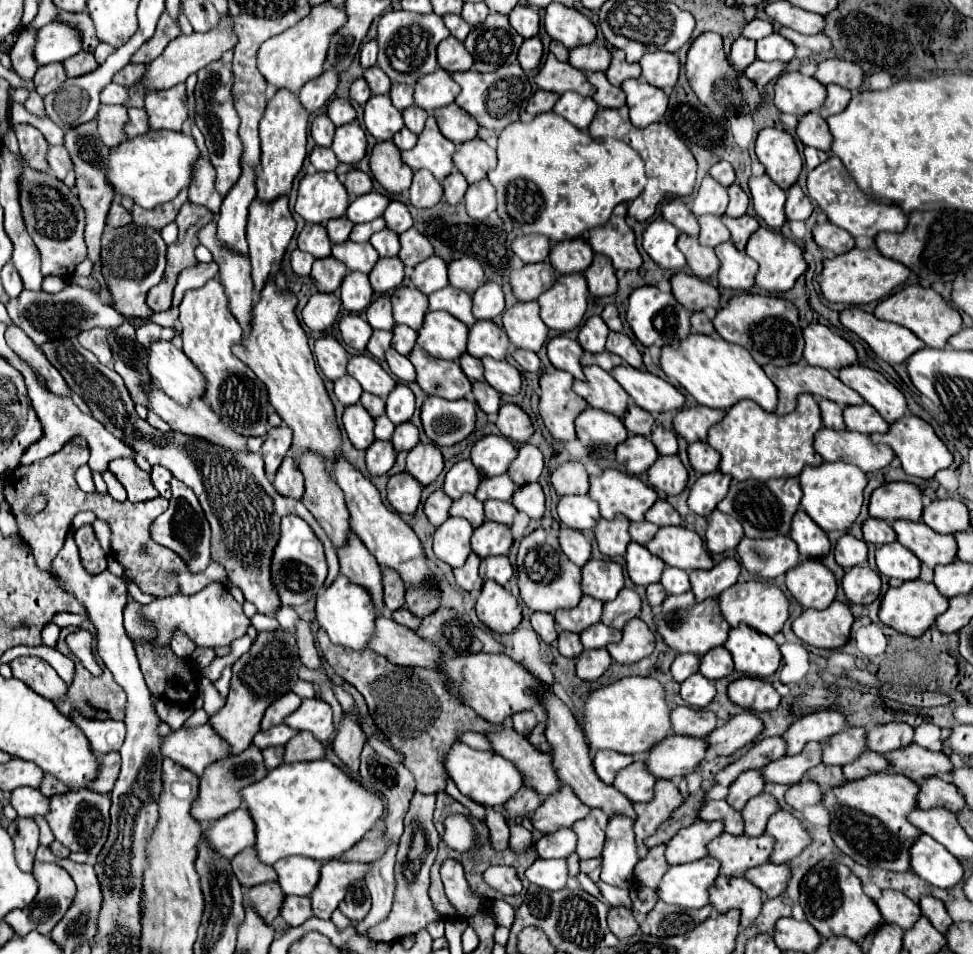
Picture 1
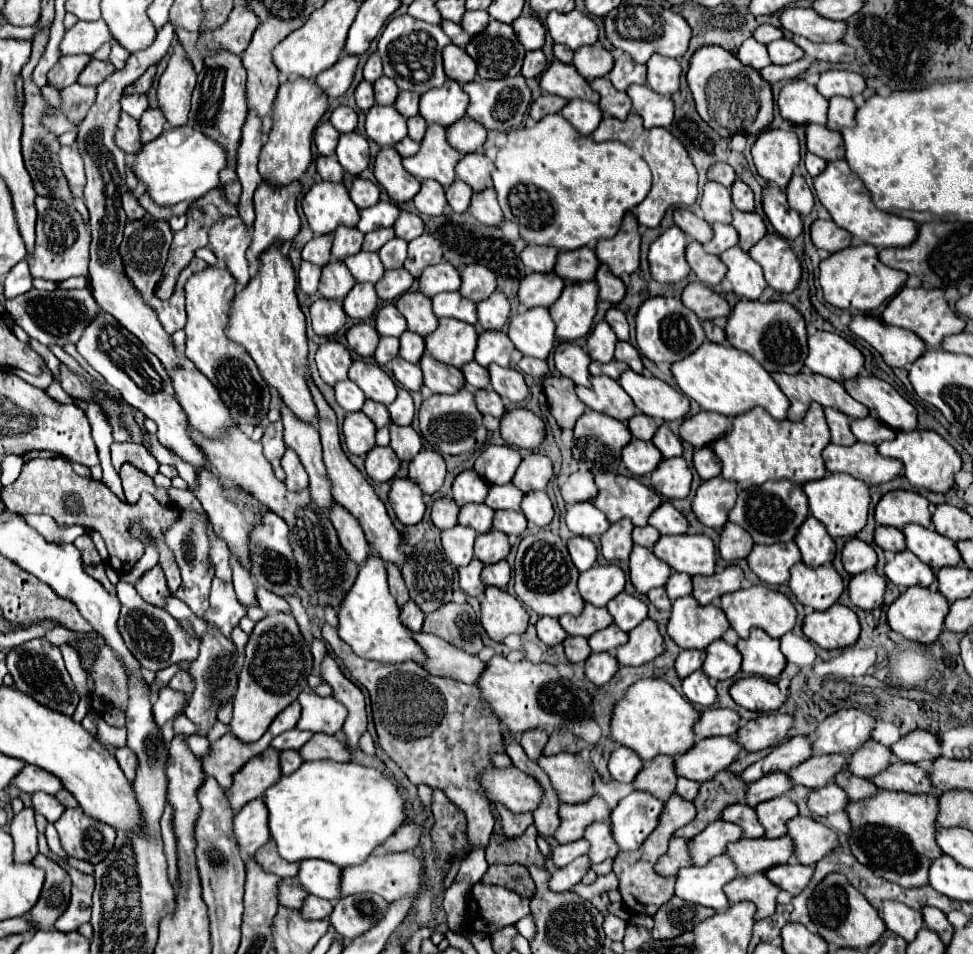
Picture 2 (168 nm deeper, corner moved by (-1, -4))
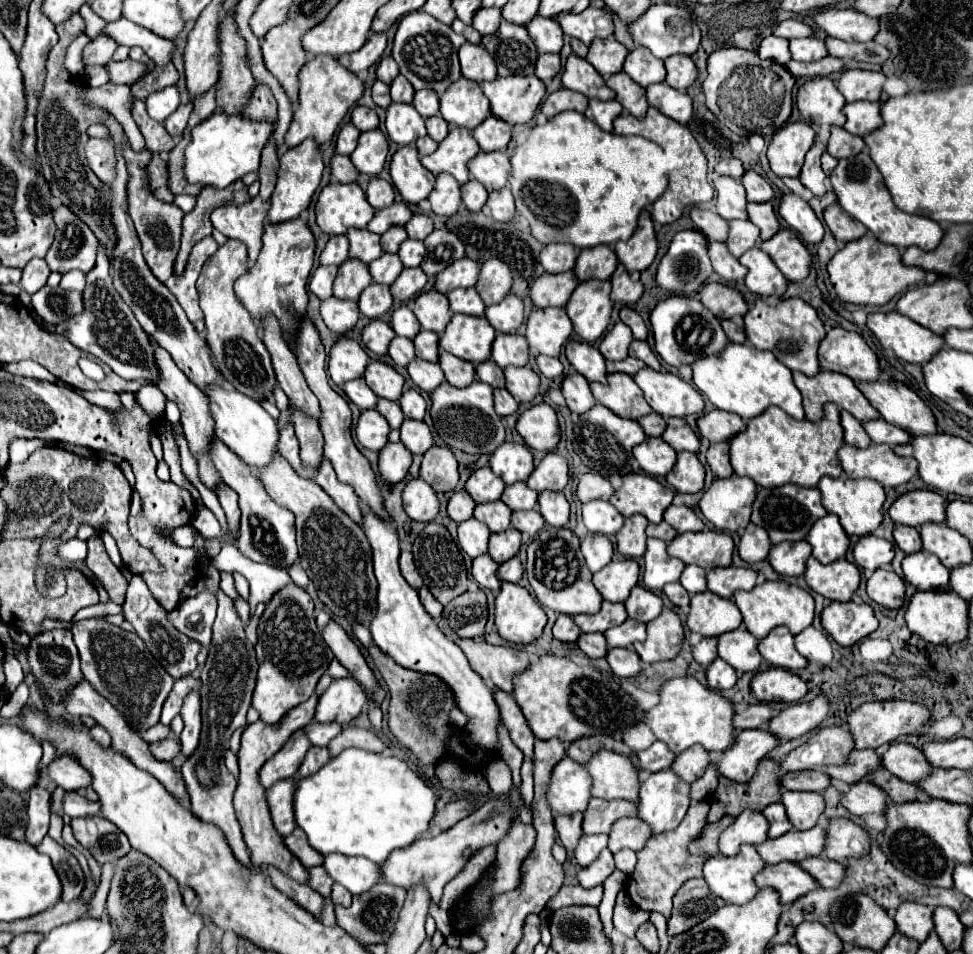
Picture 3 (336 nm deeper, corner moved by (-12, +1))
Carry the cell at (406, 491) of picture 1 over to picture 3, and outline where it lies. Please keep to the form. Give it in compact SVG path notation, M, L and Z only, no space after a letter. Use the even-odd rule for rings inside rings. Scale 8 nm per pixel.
M416 478L404 488L404 510L412 520L432 522L440 510L440 502L430 484Z

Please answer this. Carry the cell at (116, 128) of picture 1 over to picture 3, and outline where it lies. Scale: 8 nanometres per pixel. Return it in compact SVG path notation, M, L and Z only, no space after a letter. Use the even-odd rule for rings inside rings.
M136 100L134 106L132 106L132 118L134 122L138 124L144 140L146 140L146 148L152 150L154 154L160 154L160 152L170 152L176 144L172 140L172 136L168 136L166 128L152 120L146 112L146 104L142 100Z

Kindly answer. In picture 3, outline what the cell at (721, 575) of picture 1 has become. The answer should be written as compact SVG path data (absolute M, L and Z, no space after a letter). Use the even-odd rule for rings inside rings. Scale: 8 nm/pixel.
M712 568L706 578L710 592L722 598L732 598L736 590L752 590L756 584L756 572L752 568Z

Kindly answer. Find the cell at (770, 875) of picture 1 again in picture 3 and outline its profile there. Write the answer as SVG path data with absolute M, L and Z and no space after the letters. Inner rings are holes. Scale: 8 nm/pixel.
M820 856L802 860L802 862L798 862L798 866L802 866L806 872L810 872L822 888L838 888L848 874L848 868L844 864L832 862L828 858L824 860Z

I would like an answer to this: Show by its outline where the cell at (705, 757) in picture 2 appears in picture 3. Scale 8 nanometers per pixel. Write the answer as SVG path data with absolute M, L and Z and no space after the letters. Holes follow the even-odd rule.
M744 730L726 752L716 756L718 772L734 782L748 782L756 774L756 764L780 744L782 740L768 730Z

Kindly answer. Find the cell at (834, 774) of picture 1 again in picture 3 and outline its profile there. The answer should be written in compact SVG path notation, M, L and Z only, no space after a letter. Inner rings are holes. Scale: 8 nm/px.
M880 768L874 774L870 774L870 780L872 780L872 784L878 784L882 790L886 790L894 804L916 802L922 798L920 788L916 788L916 784L908 784L908 782L892 776L892 772L888 772L886 768Z

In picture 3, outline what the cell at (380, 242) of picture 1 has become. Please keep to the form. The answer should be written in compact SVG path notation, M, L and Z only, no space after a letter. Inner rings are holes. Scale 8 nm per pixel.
M410 238L404 240L402 246L400 246L400 250L398 250L398 256L400 256L402 264L408 266L408 268L416 268L416 266L420 266L424 254L426 254L424 242L420 242L420 240L410 240Z

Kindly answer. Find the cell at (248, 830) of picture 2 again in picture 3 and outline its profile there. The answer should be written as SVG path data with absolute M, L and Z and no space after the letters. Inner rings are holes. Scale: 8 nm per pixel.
M296 776L280 780L268 788L268 806L272 820L282 836L292 834L296 828L296 818L292 816L292 784L296 784Z

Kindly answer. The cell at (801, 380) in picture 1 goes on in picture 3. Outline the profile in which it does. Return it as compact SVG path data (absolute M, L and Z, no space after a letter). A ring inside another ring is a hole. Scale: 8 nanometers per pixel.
M820 370L818 376L810 378L802 372L794 372L794 384L804 398L804 410L810 422L822 420L826 402L834 402L838 408L850 412L860 422L880 418L880 412L876 412L876 408L864 400L864 394L856 388L852 378L844 374Z

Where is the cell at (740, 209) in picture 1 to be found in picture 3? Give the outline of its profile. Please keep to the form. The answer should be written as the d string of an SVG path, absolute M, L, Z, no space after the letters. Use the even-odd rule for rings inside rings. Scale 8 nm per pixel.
M748 170L748 172L742 176L742 184L744 184L744 188L746 188L748 202L768 202L768 200L772 200L772 196L774 196L772 186L770 186L760 174L756 174L754 170Z

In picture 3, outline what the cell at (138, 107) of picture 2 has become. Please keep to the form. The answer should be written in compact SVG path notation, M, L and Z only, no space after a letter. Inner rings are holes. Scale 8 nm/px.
M168 86L160 92L150 94L146 98L146 106L148 106L150 118L154 118L158 122L164 122L180 106L180 92L178 92L176 86Z

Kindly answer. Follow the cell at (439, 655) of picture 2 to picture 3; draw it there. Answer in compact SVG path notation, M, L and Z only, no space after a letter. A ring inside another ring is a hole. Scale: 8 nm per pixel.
M456 640L456 644L466 654L472 670L476 670L488 684L512 694L514 676L524 672L530 666L530 658L526 650L492 646L488 642L476 640Z

